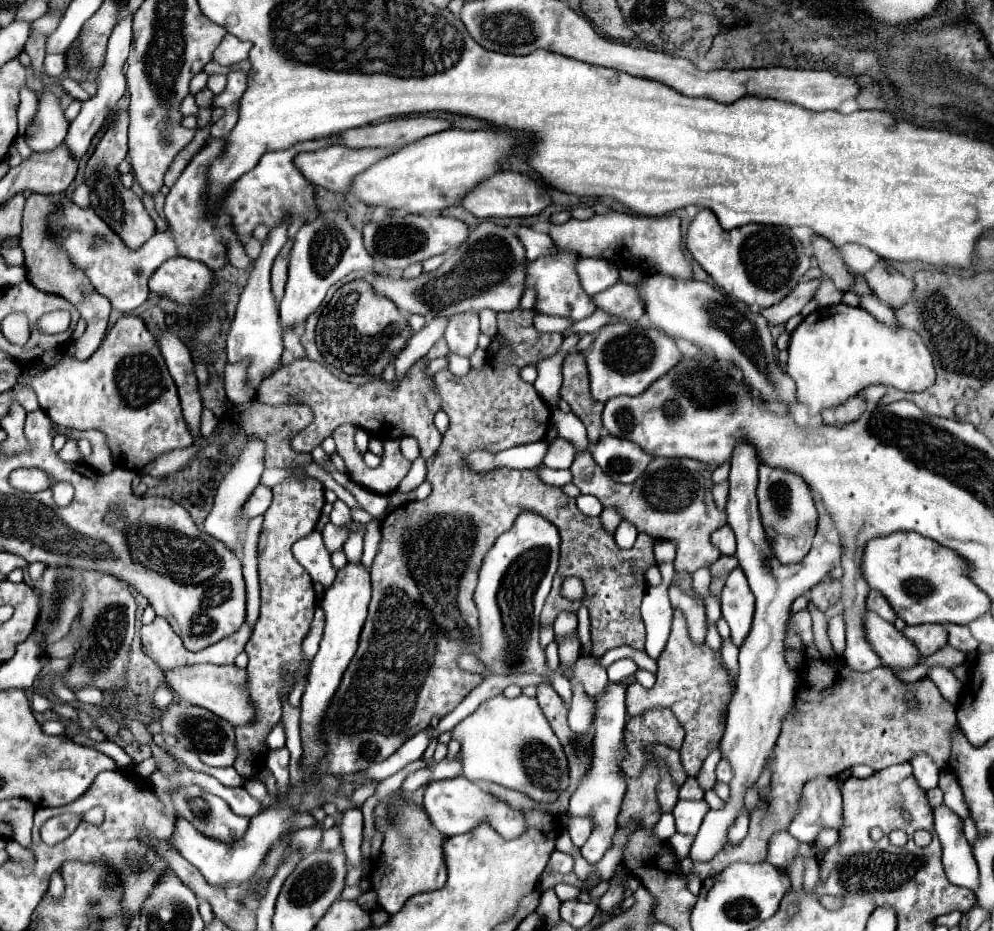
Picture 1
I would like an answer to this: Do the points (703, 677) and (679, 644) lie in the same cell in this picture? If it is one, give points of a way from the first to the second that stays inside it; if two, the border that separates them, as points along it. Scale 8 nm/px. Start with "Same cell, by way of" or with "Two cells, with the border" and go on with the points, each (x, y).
Same cell, by way of (690, 658)

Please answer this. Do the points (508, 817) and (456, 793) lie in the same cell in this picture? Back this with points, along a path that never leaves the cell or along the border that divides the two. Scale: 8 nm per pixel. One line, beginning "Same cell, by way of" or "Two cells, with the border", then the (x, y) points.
Same cell, by way of (499, 816)

